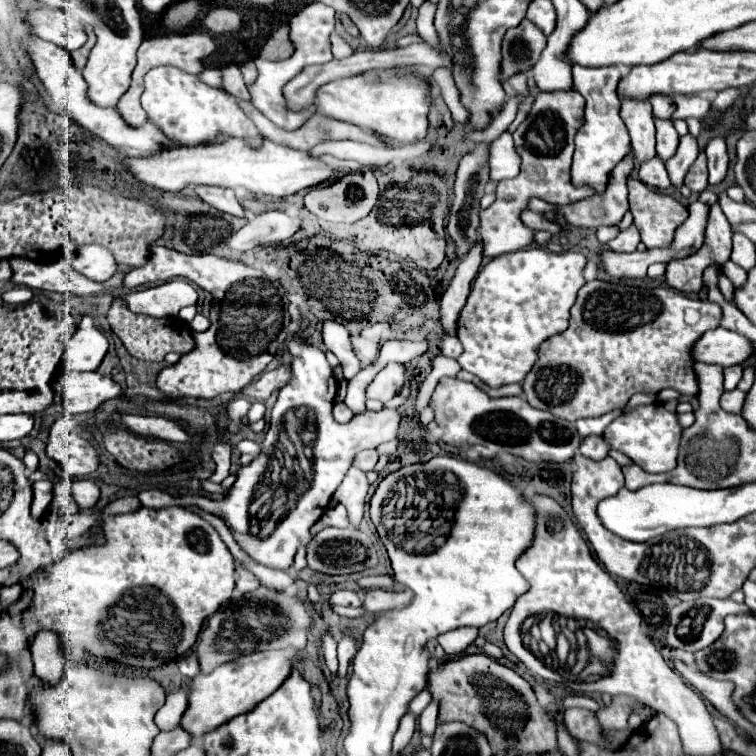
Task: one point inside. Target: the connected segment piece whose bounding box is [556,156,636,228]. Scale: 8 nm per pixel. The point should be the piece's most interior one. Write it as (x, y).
(609, 208)

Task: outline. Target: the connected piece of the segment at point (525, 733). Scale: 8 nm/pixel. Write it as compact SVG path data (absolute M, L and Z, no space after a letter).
M466 654L442 662L430 672L426 688L432 694L432 700L440 704L438 722L466 722L484 732L492 746L536 754L558 750L556 720L542 710L532 686L520 674L494 662L486 654Z

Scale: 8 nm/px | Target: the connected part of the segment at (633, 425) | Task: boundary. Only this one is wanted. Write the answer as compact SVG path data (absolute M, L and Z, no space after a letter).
M654 402L650 406L642 406L636 408L632 412L628 412L628 416L618 416L606 430L604 430L604 438L606 442L632 458L632 462L636 462L638 466L642 466L646 472L668 472L676 466L676 456L678 456L678 442L680 442L680 434L682 428L678 426L676 414L668 412L660 402Z

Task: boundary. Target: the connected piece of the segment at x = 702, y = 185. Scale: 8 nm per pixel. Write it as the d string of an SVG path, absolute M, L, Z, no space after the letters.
M700 152L696 162L692 164L692 168L688 170L688 176L684 176L684 184L692 190L692 192L702 192L708 186L708 172L706 172L706 154Z

